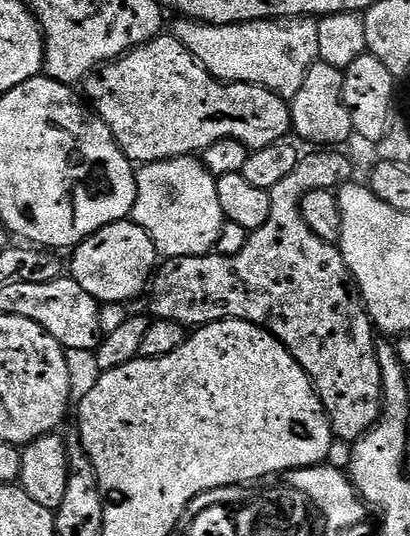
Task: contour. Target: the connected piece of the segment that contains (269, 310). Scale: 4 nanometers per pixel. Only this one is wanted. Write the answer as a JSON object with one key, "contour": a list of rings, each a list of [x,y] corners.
{"contour":[[[314,149],[311,155],[303,154],[299,158],[296,169],[292,169],[292,173],[288,173],[288,177],[284,177],[284,181],[278,182],[271,190],[272,197],[272,213],[268,213],[268,221],[264,221],[264,225],[260,225],[260,229],[249,232],[247,243],[244,245],[240,253],[235,256],[222,256],[217,253],[209,255],[197,255],[196,257],[176,257],[175,259],[166,259],[165,262],[157,268],[156,274],[153,276],[152,282],[148,288],[148,296],[150,295],[150,311],[149,314],[154,319],[163,319],[164,321],[176,321],[181,327],[187,329],[197,329],[207,327],[210,323],[219,323],[221,319],[239,319],[240,321],[248,321],[254,323],[258,327],[263,327],[266,331],[270,331],[282,342],[288,349],[288,353],[292,353],[292,357],[299,365],[305,369],[310,375],[310,380],[314,382],[316,393],[320,397],[320,401],[324,405],[326,415],[330,419],[330,427],[334,431],[335,440],[346,442],[346,445],[357,443],[358,438],[364,433],[368,433],[371,427],[378,422],[378,416],[382,413],[382,382],[380,381],[380,365],[376,361],[376,328],[370,321],[370,315],[366,312],[366,306],[362,303],[362,294],[359,293],[358,287],[354,284],[354,279],[350,275],[348,265],[344,261],[342,252],[338,250],[333,243],[325,243],[320,241],[320,237],[316,237],[316,233],[312,233],[312,229],[308,229],[308,221],[304,221],[304,213],[302,212],[302,202],[308,193],[312,193],[316,189],[324,189],[329,191],[337,188],[343,181],[350,181],[355,178],[354,167],[350,164],[350,159],[345,155],[342,149]]]}

